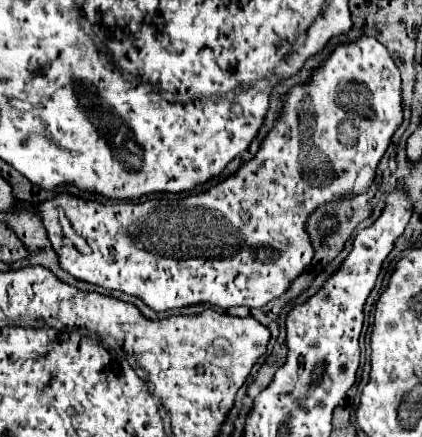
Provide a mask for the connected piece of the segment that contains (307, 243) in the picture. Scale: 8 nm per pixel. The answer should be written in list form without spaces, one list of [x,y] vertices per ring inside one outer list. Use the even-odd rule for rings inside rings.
[[[360,37],[358,41],[350,43],[350,45],[338,45],[334,49],[334,53],[328,57],[328,61],[324,63],[322,69],[318,69],[312,75],[310,85],[306,87],[294,87],[290,91],[290,95],[284,99],[284,113],[282,119],[278,121],[278,125],[266,135],[266,139],[262,141],[260,151],[256,153],[254,159],[250,159],[248,163],[244,163],[234,175],[230,175],[228,179],[224,179],[222,183],[218,183],[216,187],[198,193],[198,195],[188,195],[188,197],[178,197],[172,201],[162,201],[162,199],[152,199],[152,201],[144,201],[144,203],[98,203],[98,201],[82,201],[74,195],[58,195],[56,199],[45,201],[44,203],[33,206],[37,208],[37,213],[40,215],[43,225],[46,229],[50,241],[54,243],[52,247],[56,249],[56,253],[60,255],[62,267],[76,279],[106,287],[106,289],[120,289],[124,293],[132,293],[136,297],[140,297],[148,307],[152,307],[154,311],[170,311],[170,309],[178,309],[184,305],[192,305],[192,303],[212,303],[220,309],[230,309],[230,307],[250,307],[250,309],[258,309],[268,305],[270,301],[278,299],[280,295],[284,295],[292,281],[298,279],[312,263],[314,259],[314,245],[312,239],[306,231],[306,223],[310,219],[310,215],[326,203],[350,197],[350,195],[360,195],[366,193],[370,189],[370,185],[374,183],[376,177],[376,167],[380,163],[380,159],[384,157],[392,135],[396,133],[396,129],[402,125],[402,79],[400,79],[400,69],[396,67],[394,59],[390,57],[388,49],[378,43],[374,37]],[[58,207],[64,209],[66,217],[72,221],[72,227],[86,237],[86,241],[92,247],[90,255],[82,255],[76,245],[62,233],[62,225],[58,219]]]

